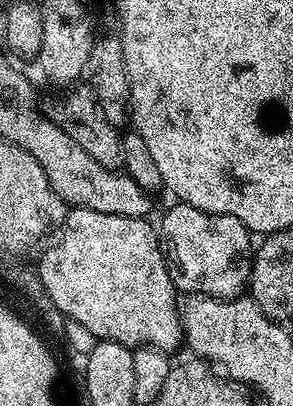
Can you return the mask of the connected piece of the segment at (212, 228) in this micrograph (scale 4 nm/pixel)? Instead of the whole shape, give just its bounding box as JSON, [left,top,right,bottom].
[157,203,253,299]

